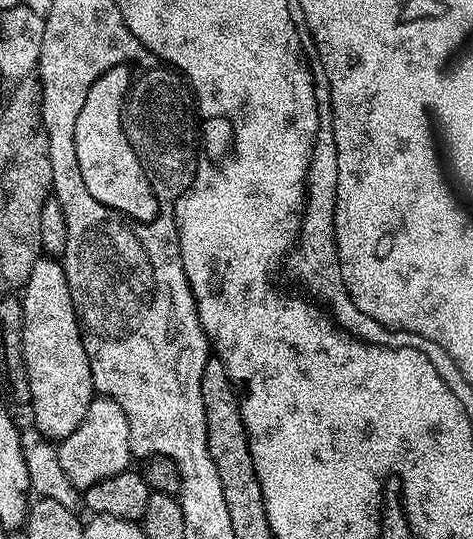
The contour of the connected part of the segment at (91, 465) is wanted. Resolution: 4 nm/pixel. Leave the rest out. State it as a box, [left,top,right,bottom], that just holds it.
[56,396,132,491]

